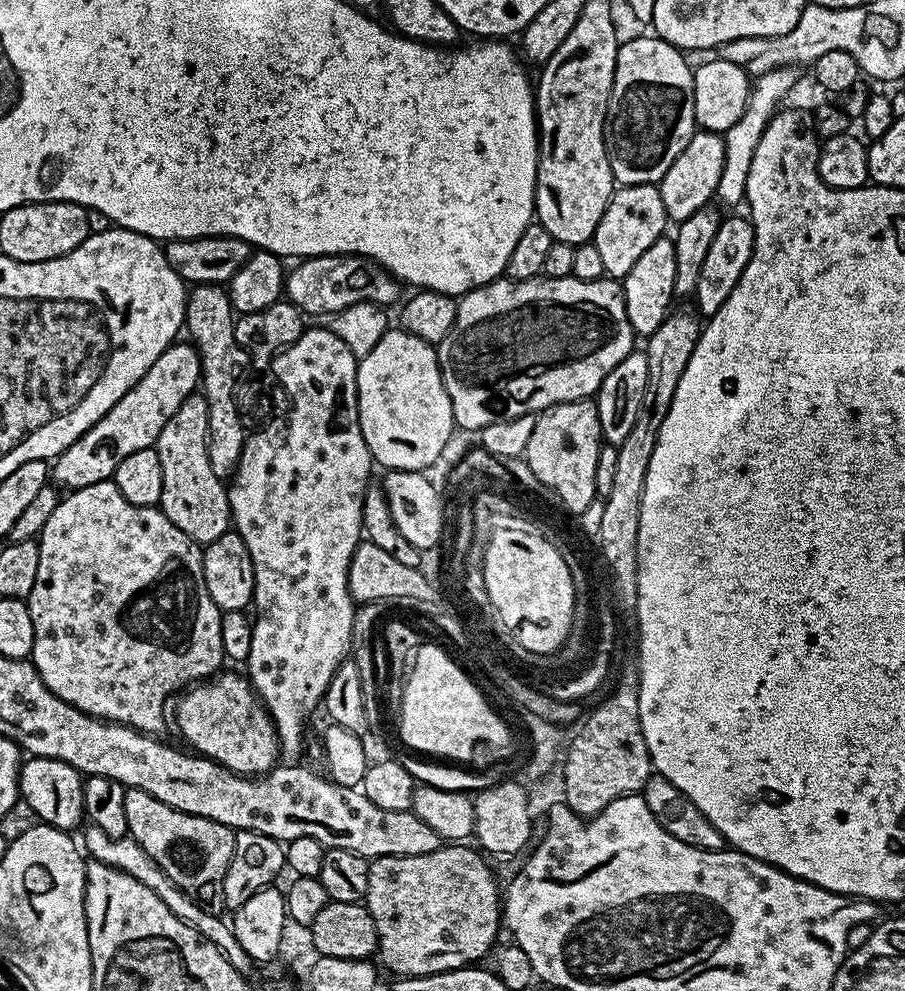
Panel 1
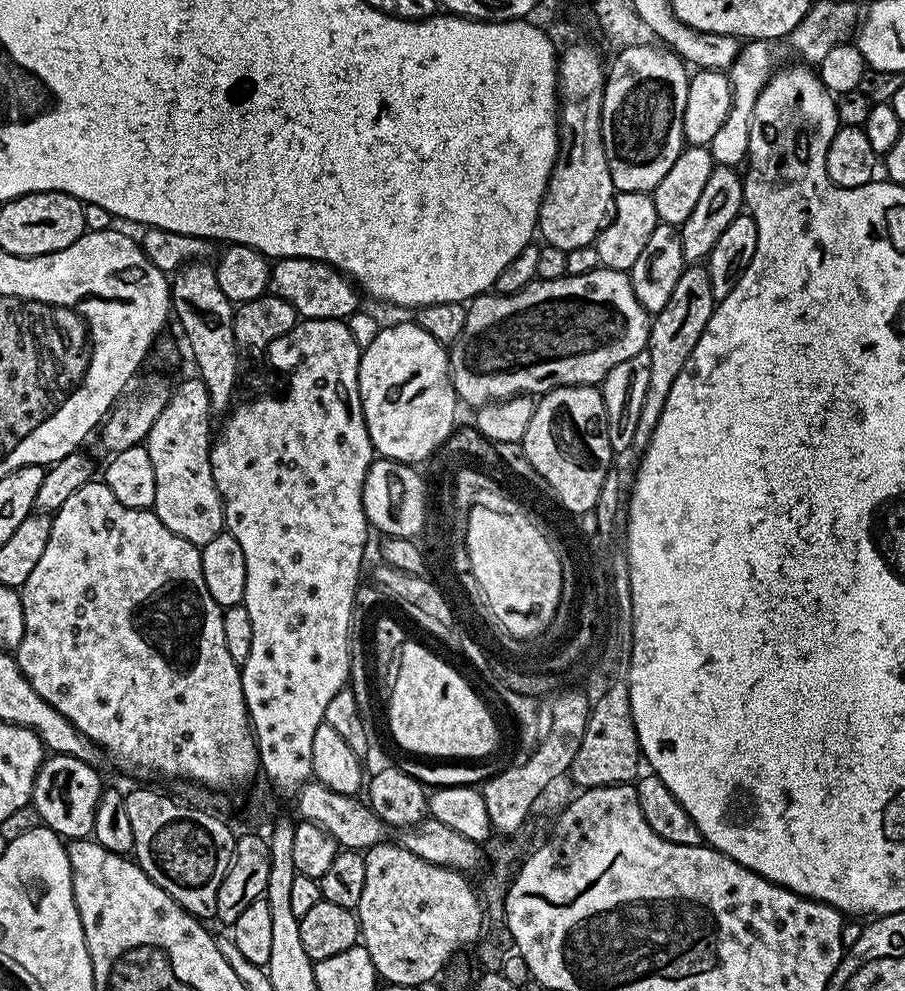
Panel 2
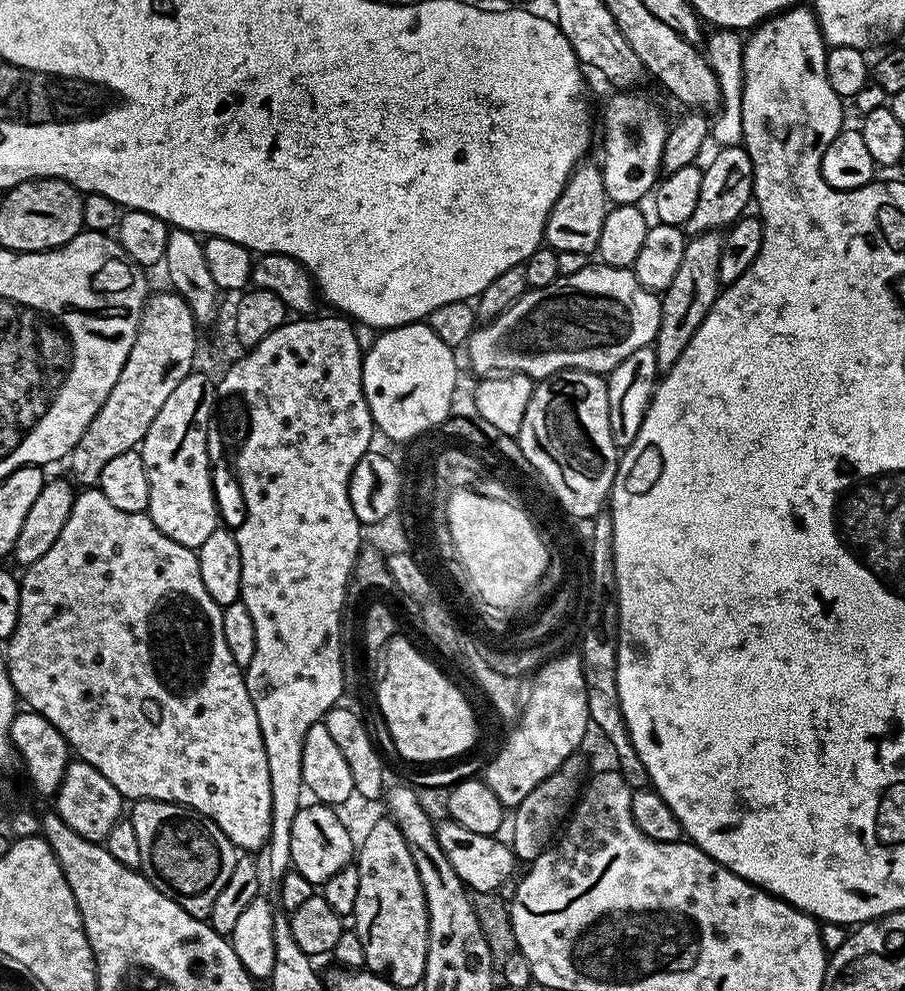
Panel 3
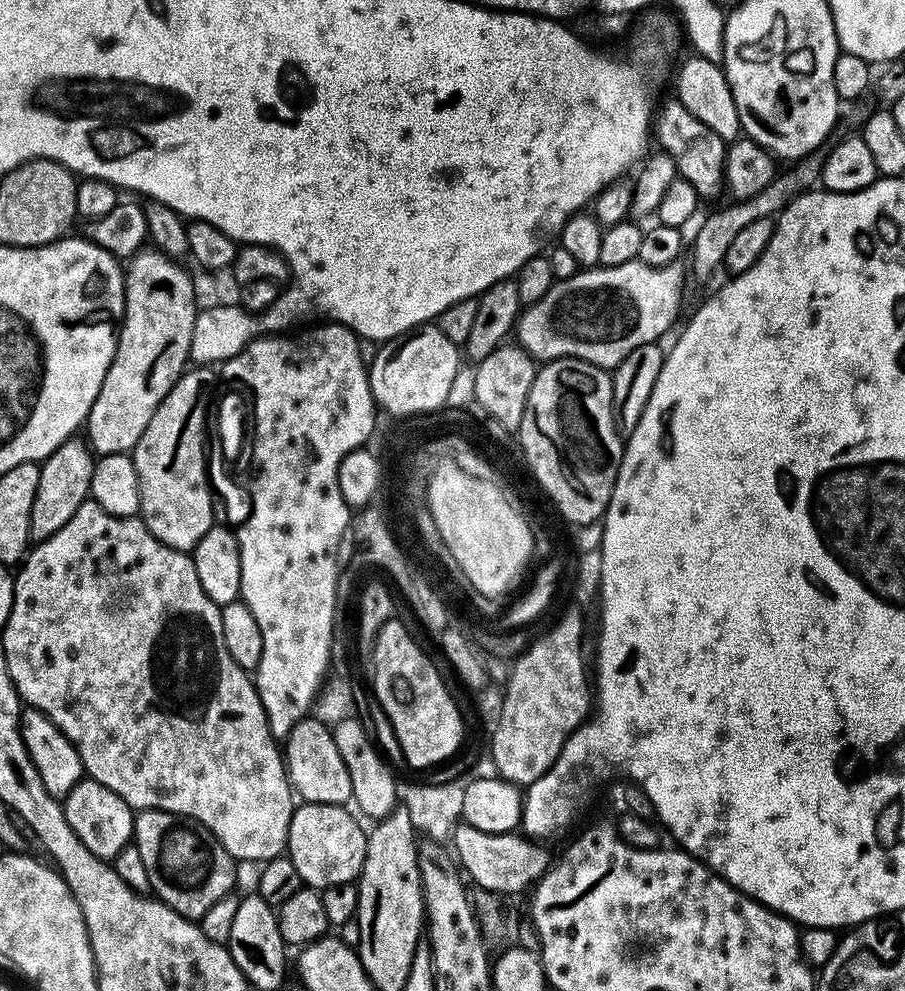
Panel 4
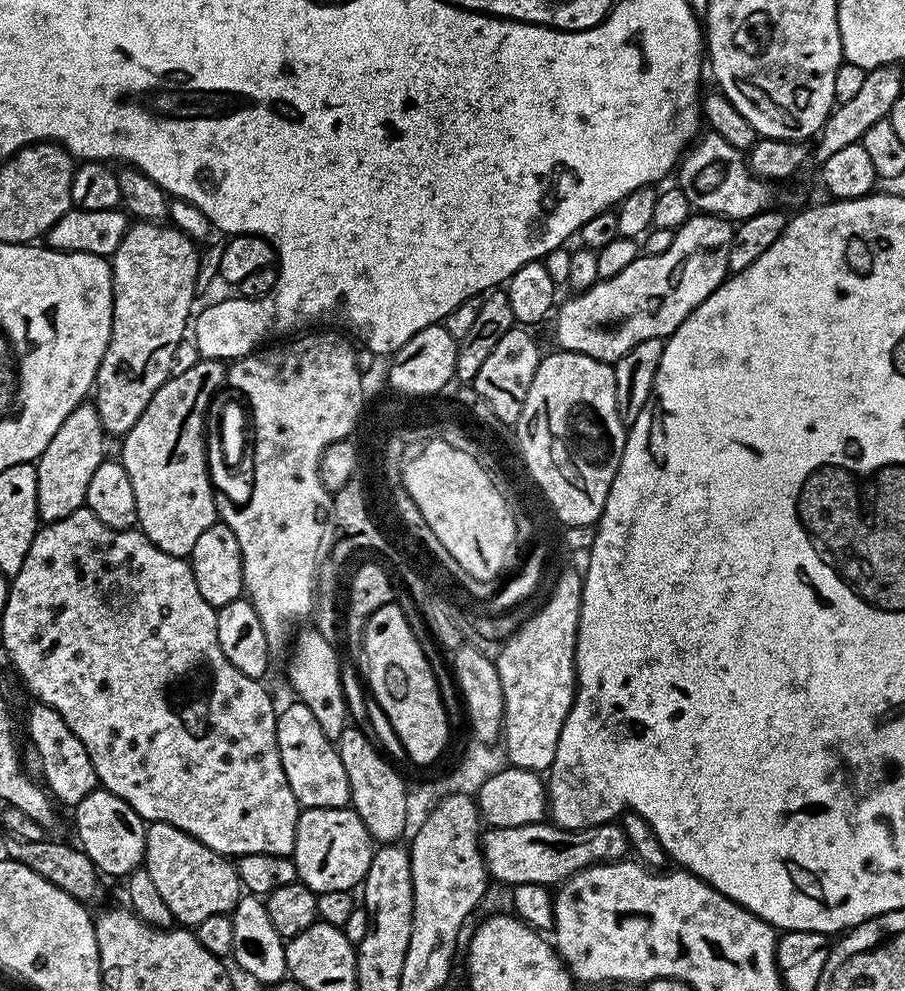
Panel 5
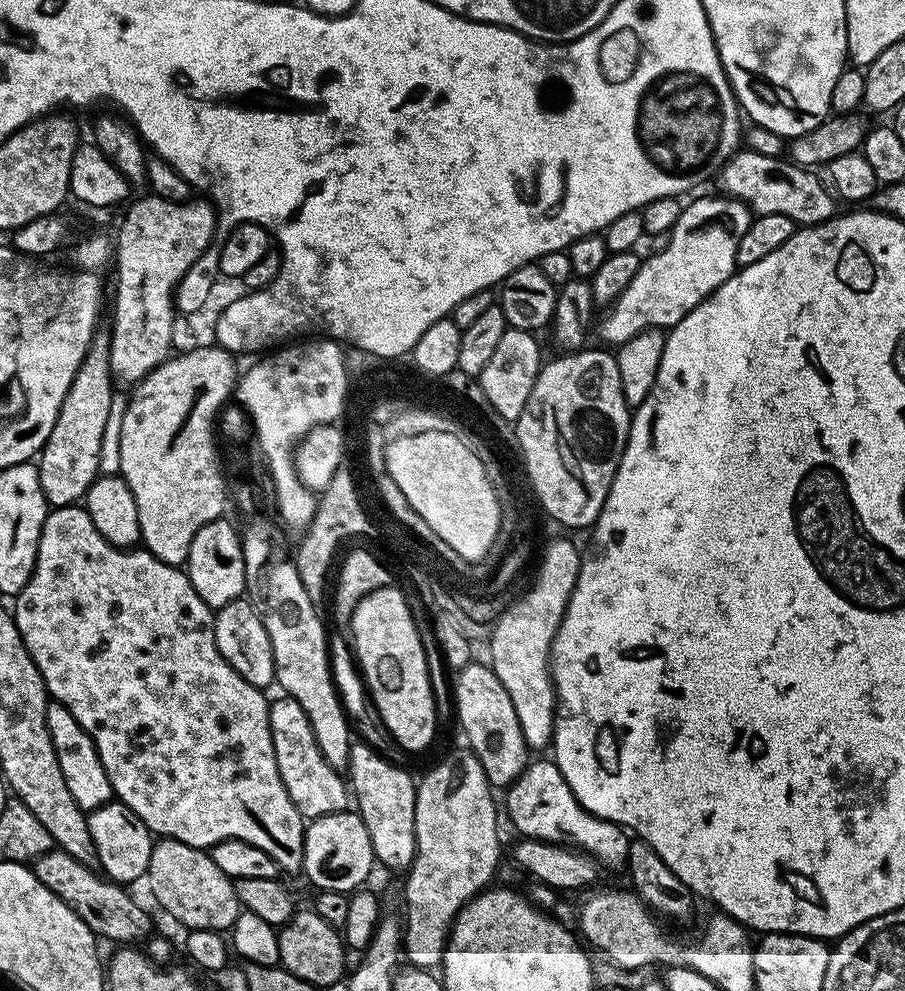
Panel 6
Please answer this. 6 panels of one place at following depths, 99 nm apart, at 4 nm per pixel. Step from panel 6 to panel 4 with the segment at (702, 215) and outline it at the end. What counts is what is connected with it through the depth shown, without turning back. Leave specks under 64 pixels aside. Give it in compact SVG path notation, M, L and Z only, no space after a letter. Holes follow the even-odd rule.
M635 259L622 262L622 266L586 268L568 280L557 280L537 304L527 305L521 311L514 327L515 343L540 362L575 358L614 370L630 350L657 343L661 339L659 336L675 322L680 312L680 299L684 296L684 276L686 280L686 268L681 264L675 262L656 267Z

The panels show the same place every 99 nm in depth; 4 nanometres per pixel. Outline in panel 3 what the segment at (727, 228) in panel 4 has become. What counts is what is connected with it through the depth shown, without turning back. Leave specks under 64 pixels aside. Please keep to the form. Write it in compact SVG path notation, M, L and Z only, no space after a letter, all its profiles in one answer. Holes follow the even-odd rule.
M719 231L695 233L687 241L682 262L679 263L673 280L662 292L660 325L654 341L656 367L661 373L669 372L674 366L674 362L678 362L678 358L682 358L682 350L686 350L686 346L690 346L690 338L694 338L698 326L702 326L706 314L710 314L716 297L722 291L722 285L718 278L721 243L722 236Z

